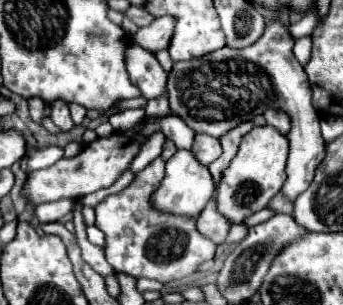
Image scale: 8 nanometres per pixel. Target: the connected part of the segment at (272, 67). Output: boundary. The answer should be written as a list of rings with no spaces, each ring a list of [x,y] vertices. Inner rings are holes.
[[[272,20],[266,24],[264,34],[240,52],[240,60],[244,62],[238,62],[238,50],[224,46],[210,56],[178,62],[168,74],[170,108],[198,134],[220,138],[226,130],[232,130],[240,122],[254,120],[254,116],[264,114],[268,108],[282,110],[290,116],[292,128],[286,134],[290,142],[286,164],[288,180],[282,186],[288,200],[294,200],[302,190],[306,190],[306,186],[310,186],[316,166],[326,156],[326,144],[320,134],[320,114],[312,106],[306,72],[296,60],[292,48],[294,38],[288,24]]]

